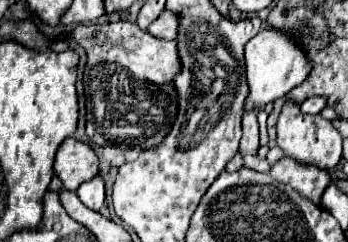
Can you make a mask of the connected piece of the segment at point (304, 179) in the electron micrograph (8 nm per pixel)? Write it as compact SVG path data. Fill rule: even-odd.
M288 156L278 160L270 168L270 174L278 182L290 184L302 198L308 198L310 202L316 202L316 206L320 204L320 198L322 198L324 190L330 184L328 172L324 172L324 170L320 170L316 166L298 164L296 160L292 160Z

